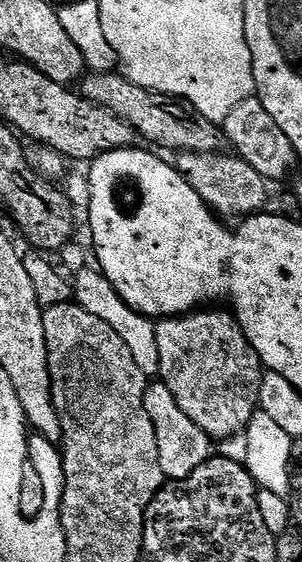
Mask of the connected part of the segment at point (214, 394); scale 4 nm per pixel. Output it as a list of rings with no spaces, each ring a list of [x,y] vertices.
[[[203,307],[184,313],[182,317],[164,317],[156,324],[155,334],[159,352],[158,380],[169,387],[173,399],[177,399],[177,407],[181,407],[181,411],[185,411],[185,415],[189,415],[189,419],[193,419],[193,423],[197,423],[197,427],[201,427],[201,431],[216,442],[240,436],[243,428],[254,419],[255,413],[257,417],[261,379],[265,370],[249,339],[245,339],[245,331],[241,331],[234,313],[223,307]]]

